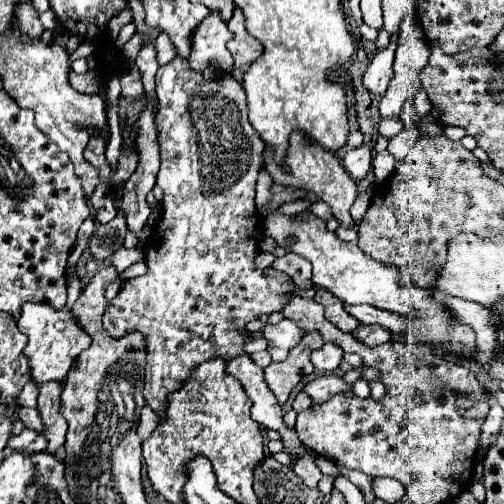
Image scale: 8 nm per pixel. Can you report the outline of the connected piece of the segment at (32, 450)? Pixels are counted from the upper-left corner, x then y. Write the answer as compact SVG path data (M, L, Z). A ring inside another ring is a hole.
M23 430L21 434L17 436L11 436L9 442L7 442L7 448L11 448L13 452L21 452L21 454L37 454L37 452L43 452L47 446L47 440L43 438L43 434L39 432L33 432L33 430Z

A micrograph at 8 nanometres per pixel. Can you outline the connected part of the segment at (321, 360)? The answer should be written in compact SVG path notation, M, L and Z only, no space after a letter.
M325 344L323 348L319 348L311 354L311 362L317 372L337 370L341 364L341 358L343 358L343 350L339 350L339 346L335 346L335 344Z

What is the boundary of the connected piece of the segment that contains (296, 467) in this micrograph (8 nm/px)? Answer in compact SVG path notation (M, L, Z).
M305 448L305 454L303 458L297 458L295 464L293 464L293 472L303 478L303 482L309 486L309 488L317 488L317 482L321 480L321 472L315 464L315 454L309 452L309 448Z

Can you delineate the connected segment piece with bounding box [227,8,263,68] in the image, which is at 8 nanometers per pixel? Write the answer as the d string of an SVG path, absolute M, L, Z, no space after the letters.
M235 8L235 12L233 12L229 30L233 32L233 38L227 42L227 48L231 50L231 54L235 58L235 68L253 64L263 54L263 46L259 40L255 40L253 36L247 34L245 24L243 24L243 14L239 8Z

